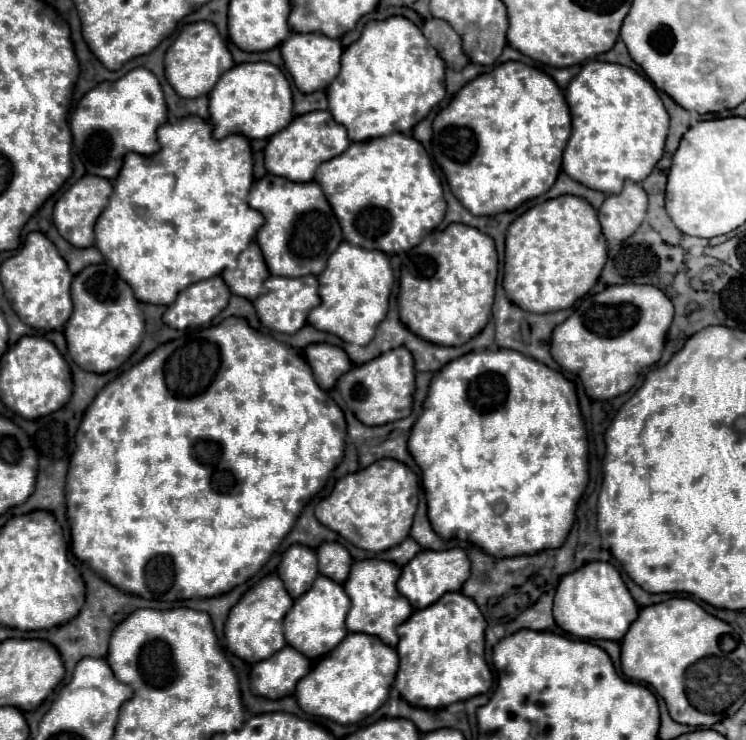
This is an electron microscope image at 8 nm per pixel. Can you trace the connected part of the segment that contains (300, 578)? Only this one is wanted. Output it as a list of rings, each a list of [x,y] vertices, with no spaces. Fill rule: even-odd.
[[[302,544],[290,546],[284,552],[276,572],[282,578],[288,594],[292,598],[298,598],[306,590],[310,590],[314,578],[318,576],[316,552],[312,548],[308,548],[308,546],[302,546]]]

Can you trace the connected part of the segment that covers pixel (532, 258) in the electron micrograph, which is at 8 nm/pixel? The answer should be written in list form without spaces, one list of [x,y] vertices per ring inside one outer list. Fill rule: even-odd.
[[[566,194],[554,200],[546,200],[522,216],[518,216],[506,234],[506,260],[504,260],[504,290],[506,296],[530,312],[556,312],[570,308],[578,298],[590,292],[596,284],[604,264],[606,264],[606,238],[602,238],[602,228],[598,226],[596,210],[584,198]]]

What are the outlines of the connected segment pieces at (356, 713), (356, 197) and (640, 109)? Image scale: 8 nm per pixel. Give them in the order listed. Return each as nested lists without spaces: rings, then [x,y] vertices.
[[[350,632],[326,658],[320,658],[310,674],[296,686],[296,700],[310,716],[324,716],[340,724],[354,724],[374,714],[388,698],[398,670],[398,654],[380,638]]]
[[[390,134],[384,138],[372,138],[368,142],[354,142],[346,152],[330,162],[318,166],[314,180],[322,186],[326,200],[330,202],[346,242],[368,250],[380,250],[386,254],[400,254],[414,248],[420,238],[432,232],[444,218],[446,202],[442,198],[442,184],[432,168],[424,146],[408,134]]]
[[[588,60],[566,88],[572,112],[572,136],[562,156],[564,172],[588,188],[618,194],[624,180],[642,182],[664,154],[668,114],[648,78],[636,70]]]

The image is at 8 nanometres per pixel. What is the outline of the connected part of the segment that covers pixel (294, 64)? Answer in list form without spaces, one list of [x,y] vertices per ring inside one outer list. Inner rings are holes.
[[[292,32],[292,36],[282,42],[280,46],[284,64],[288,72],[292,74],[296,86],[300,92],[314,92],[314,90],[324,90],[328,84],[336,78],[340,70],[340,56],[342,56],[342,44],[336,38],[328,38],[322,32],[310,32],[310,34],[298,34]]]

